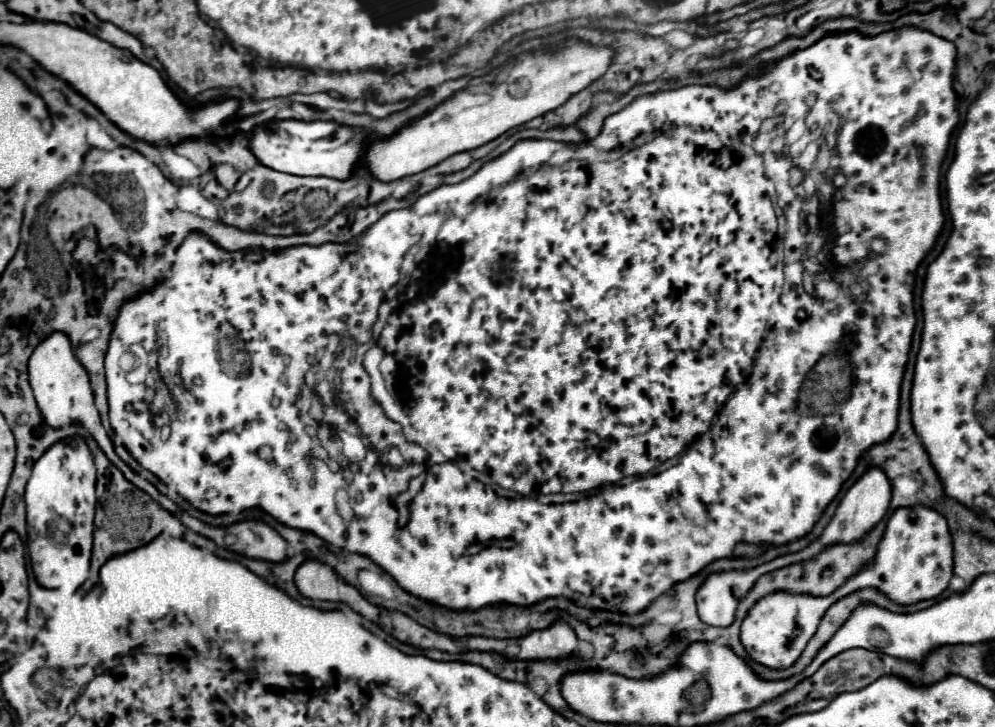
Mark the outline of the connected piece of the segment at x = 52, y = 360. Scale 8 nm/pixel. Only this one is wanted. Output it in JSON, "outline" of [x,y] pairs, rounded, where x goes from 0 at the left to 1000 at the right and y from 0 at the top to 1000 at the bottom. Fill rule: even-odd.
{"outline":[[[54,455],[54,461],[48,461],[42,472],[38,472],[38,477],[28,494],[28,519],[30,519],[30,532],[34,538],[34,546],[36,546],[38,563],[42,565],[44,579],[56,590],[72,585],[72,582],[84,585],[92,596],[101,618],[107,623],[107,629],[115,637],[117,623],[115,623],[115,615],[107,590],[101,582],[101,571],[94,557],[94,541],[90,532],[88,513],[84,502],[78,497],[66,458]]]}

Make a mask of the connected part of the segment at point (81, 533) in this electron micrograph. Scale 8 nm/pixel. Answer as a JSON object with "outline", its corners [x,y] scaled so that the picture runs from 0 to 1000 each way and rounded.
{"outline":[[[72,601],[54,609],[34,637],[32,656],[26,664],[26,717],[28,717],[28,758],[34,791],[42,807],[48,810],[78,810],[88,796],[90,761],[92,761],[92,728],[96,697],[96,640],[94,629],[82,601]]]}

